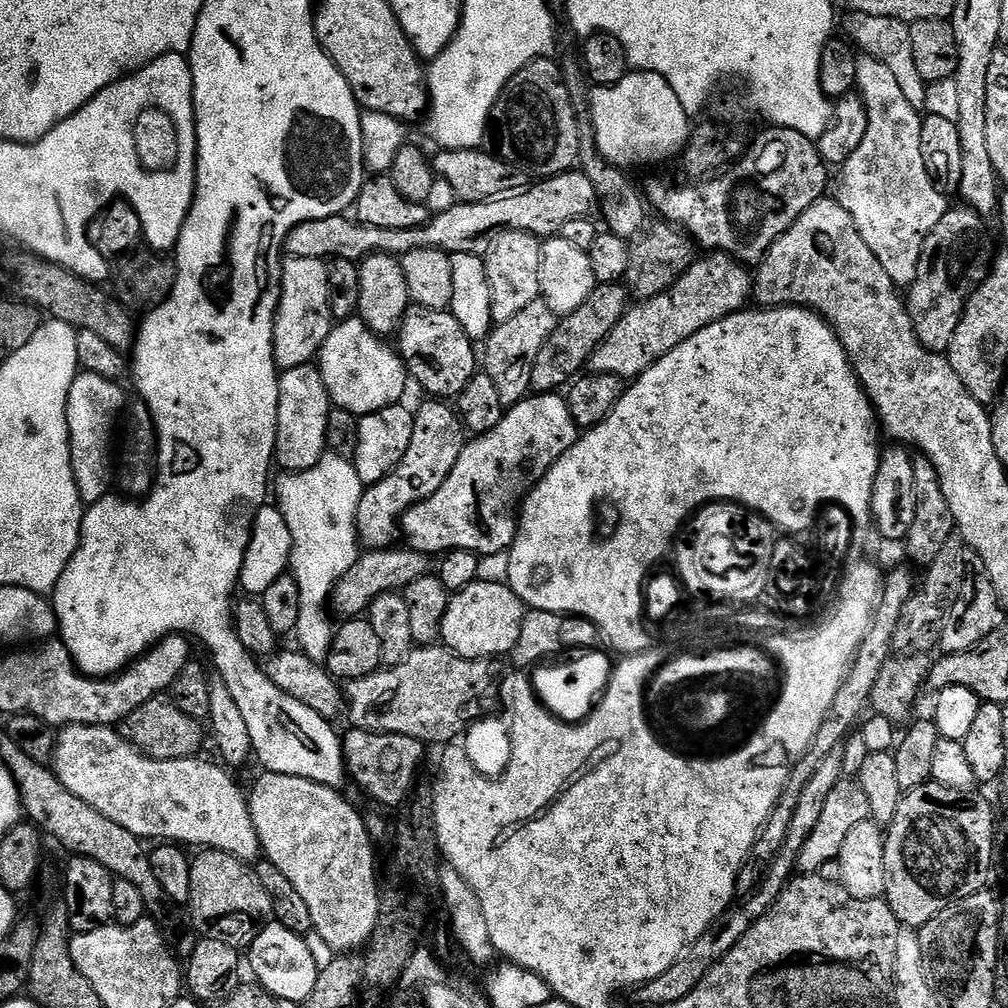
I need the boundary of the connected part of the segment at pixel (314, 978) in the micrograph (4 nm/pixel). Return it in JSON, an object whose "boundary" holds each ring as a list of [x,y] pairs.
{"boundary":[[[275,922],[267,924],[247,949],[246,960],[252,963],[252,972],[257,976],[253,977],[260,987],[275,996],[277,1001],[300,1006],[310,998],[310,994],[314,994],[314,982],[318,982],[320,968],[314,964],[305,937],[286,930],[286,926]]]}

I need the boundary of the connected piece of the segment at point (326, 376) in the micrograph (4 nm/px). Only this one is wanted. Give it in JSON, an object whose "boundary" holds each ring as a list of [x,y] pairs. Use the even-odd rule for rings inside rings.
{"boundary":[[[359,318],[339,321],[333,327],[320,347],[318,367],[333,405],[353,412],[358,418],[401,403],[410,385],[408,370],[399,351],[371,332]]]}

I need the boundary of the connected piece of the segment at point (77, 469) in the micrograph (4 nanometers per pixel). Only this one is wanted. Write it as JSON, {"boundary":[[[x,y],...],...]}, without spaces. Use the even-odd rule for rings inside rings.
{"boundary":[[[81,371],[70,386],[68,399],[68,429],[74,478],[80,491],[80,499],[91,506],[103,500],[114,488],[114,452],[112,456],[112,431],[116,419],[121,419],[126,408],[124,392],[114,380],[98,378],[98,374]]]}

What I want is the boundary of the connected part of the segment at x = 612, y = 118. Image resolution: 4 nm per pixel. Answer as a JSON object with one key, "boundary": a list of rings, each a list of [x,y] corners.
{"boundary":[[[632,70],[614,85],[593,87],[590,92],[592,130],[596,133],[596,148],[614,167],[625,170],[660,164],[689,147],[690,117],[682,110],[674,86],[657,72]]]}

